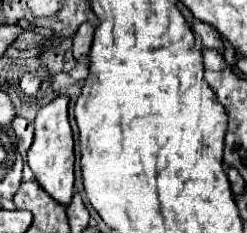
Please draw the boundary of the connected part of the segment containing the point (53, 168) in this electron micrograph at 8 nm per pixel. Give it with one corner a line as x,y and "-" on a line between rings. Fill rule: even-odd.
58,96
50,104
38,110
34,120
34,142
28,150
28,166
34,172
36,182
62,206
72,200
74,188
74,138
68,122
68,96

